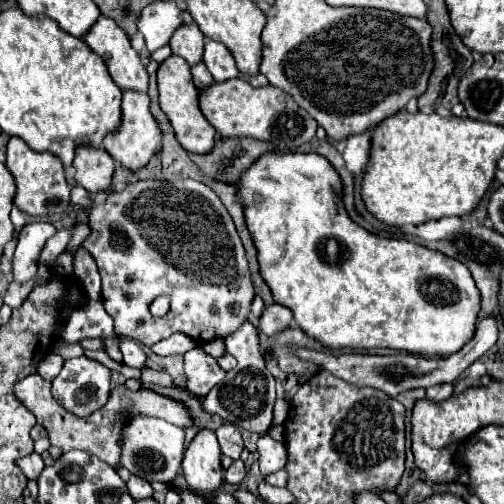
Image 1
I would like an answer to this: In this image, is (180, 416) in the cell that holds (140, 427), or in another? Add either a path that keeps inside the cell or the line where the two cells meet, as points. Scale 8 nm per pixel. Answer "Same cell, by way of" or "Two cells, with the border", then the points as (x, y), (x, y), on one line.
Two cells, with the border (121, 465), (123, 430), (130, 425), (130, 421), (133, 418), (144, 415), (161, 418), (161, 420), (166, 420), (184, 430)

